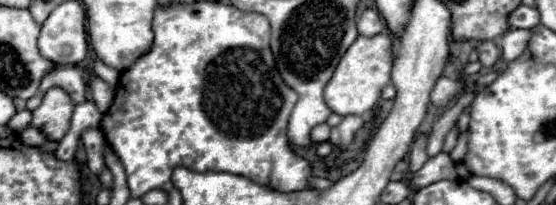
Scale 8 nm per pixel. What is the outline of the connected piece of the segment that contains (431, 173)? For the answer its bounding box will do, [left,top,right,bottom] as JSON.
[414,153,456,187]

